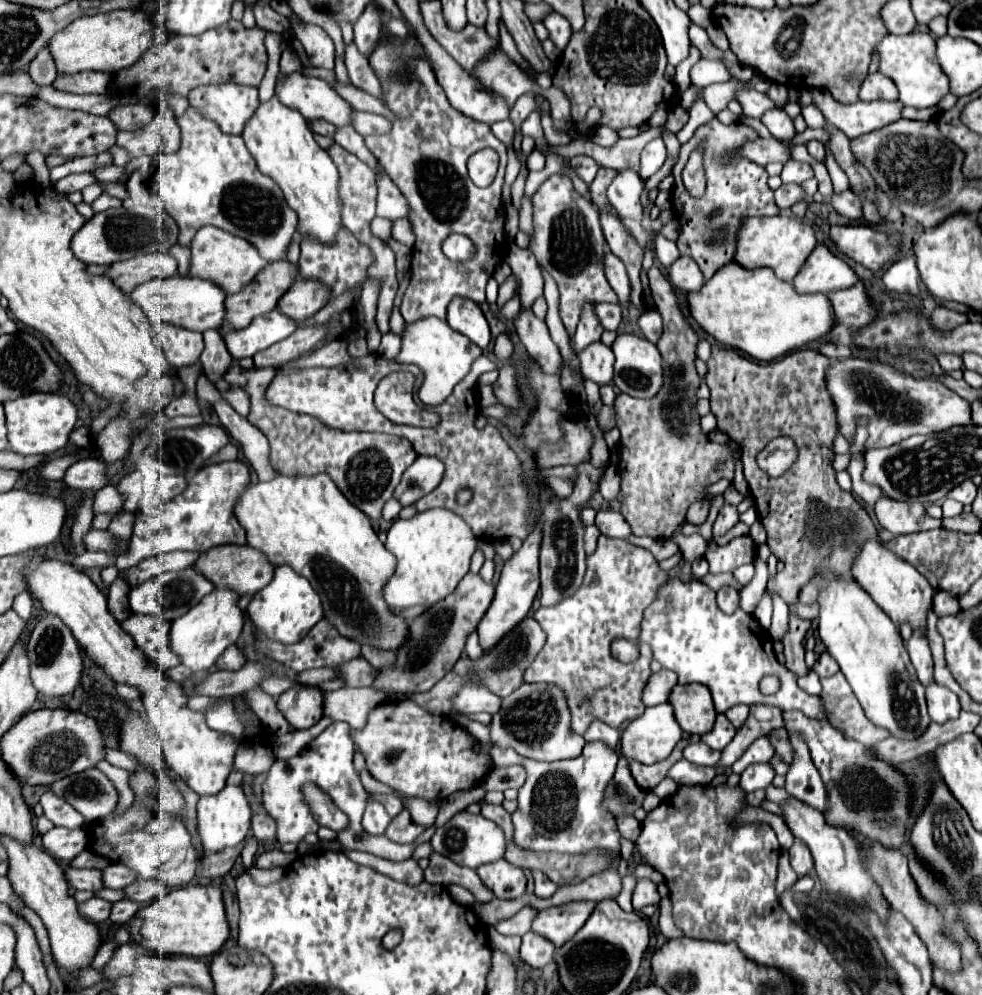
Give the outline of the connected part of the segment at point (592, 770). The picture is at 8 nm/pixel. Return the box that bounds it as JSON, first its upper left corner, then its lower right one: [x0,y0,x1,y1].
[451,712,619,854]

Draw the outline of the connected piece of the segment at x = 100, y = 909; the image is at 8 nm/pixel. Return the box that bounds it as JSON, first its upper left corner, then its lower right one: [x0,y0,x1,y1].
[79,896,113,922]

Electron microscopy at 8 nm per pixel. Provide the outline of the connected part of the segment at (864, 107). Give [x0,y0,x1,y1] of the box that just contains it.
[813,90,903,140]

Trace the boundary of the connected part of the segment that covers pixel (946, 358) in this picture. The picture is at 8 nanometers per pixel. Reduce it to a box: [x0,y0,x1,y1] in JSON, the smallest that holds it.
[937,354,963,372]

